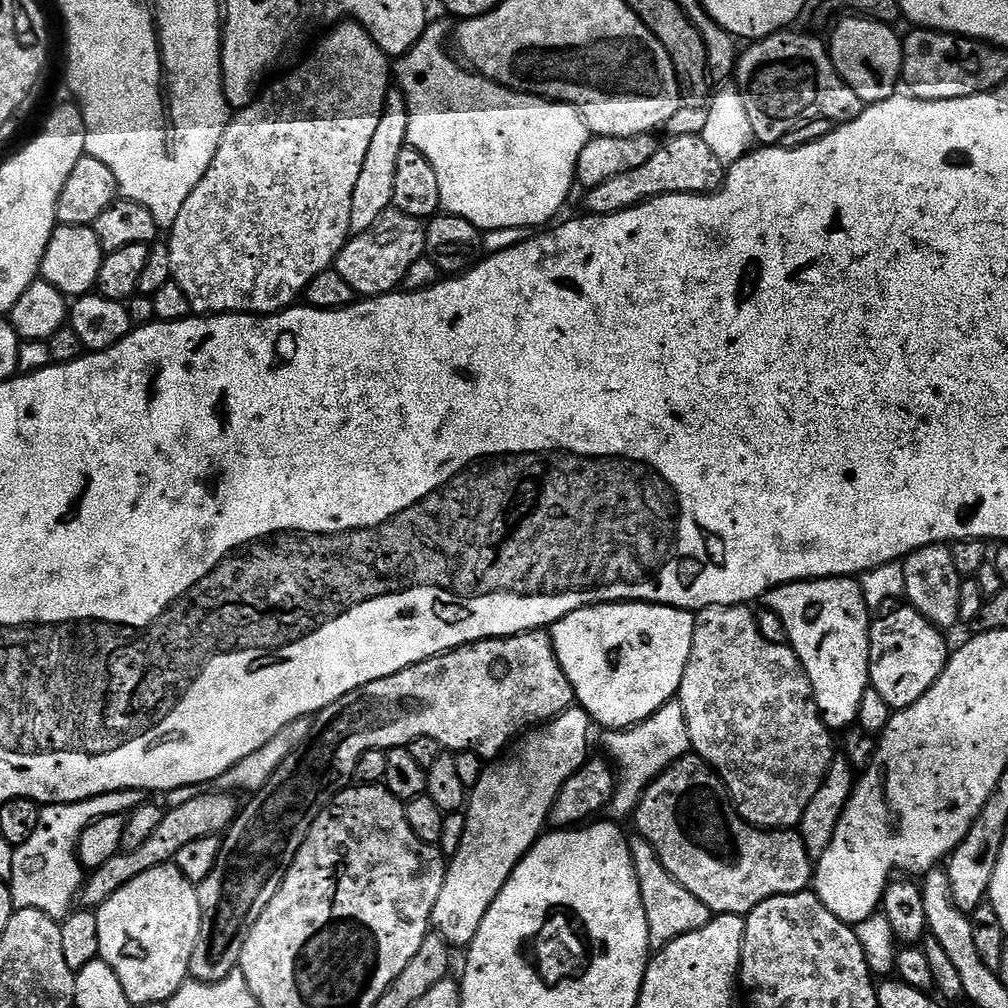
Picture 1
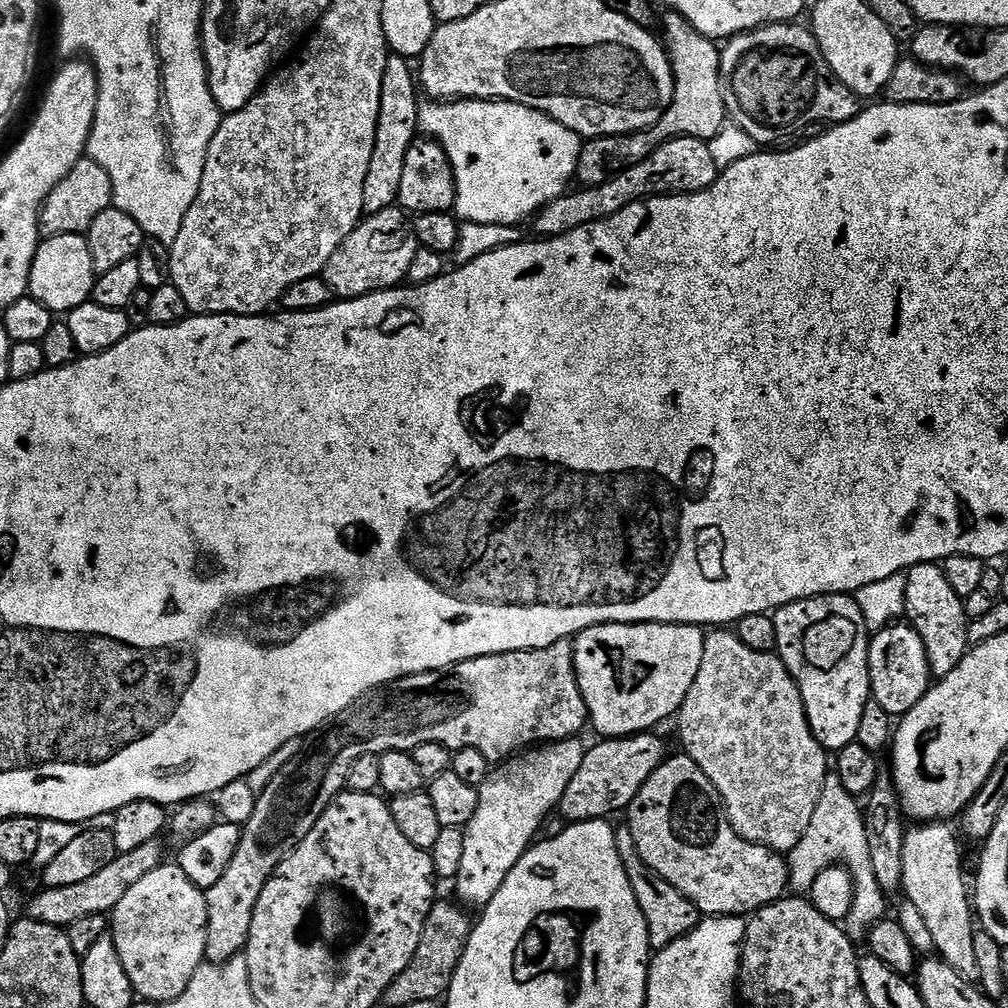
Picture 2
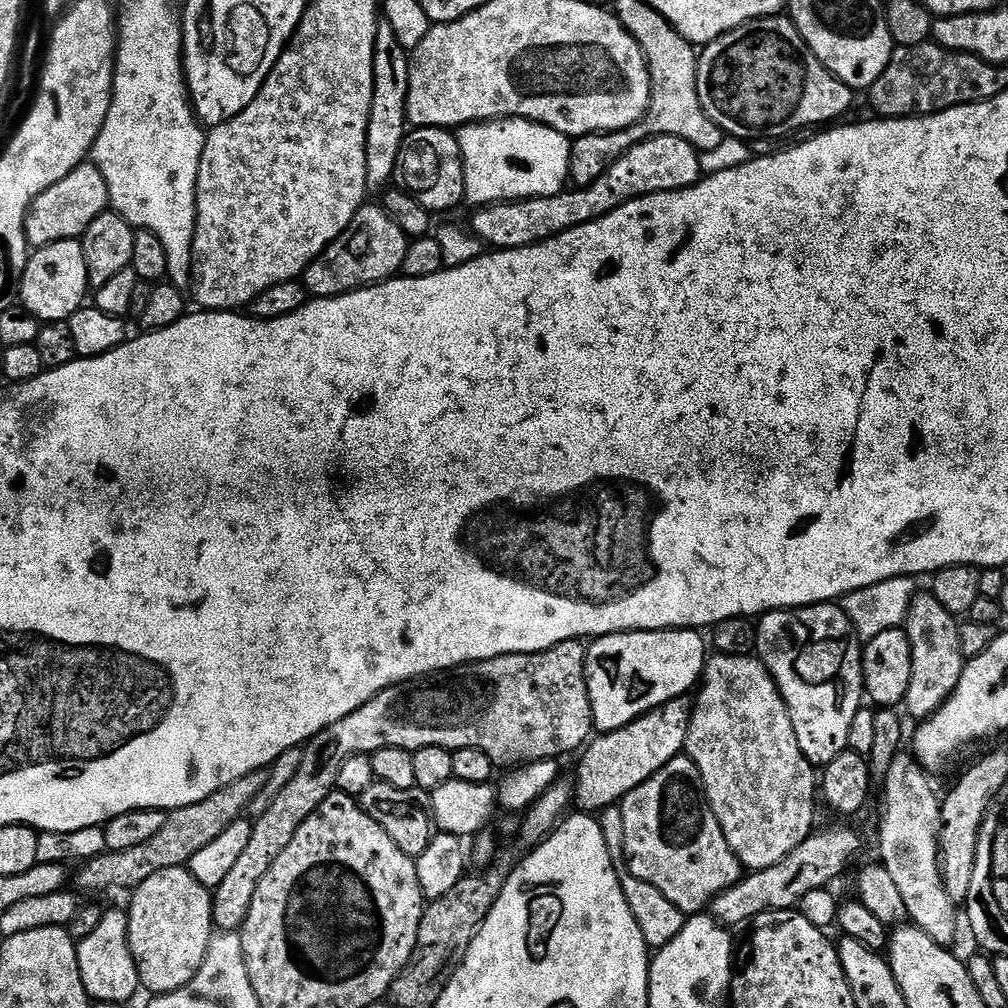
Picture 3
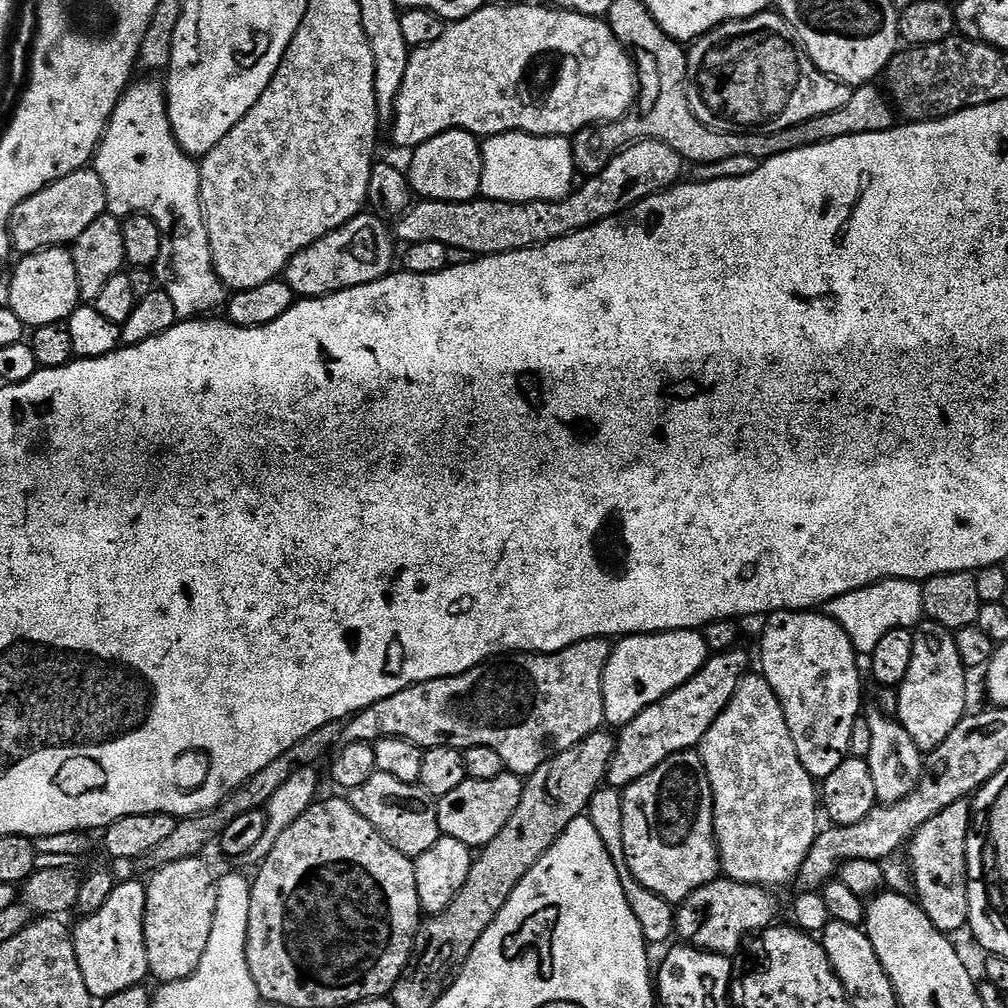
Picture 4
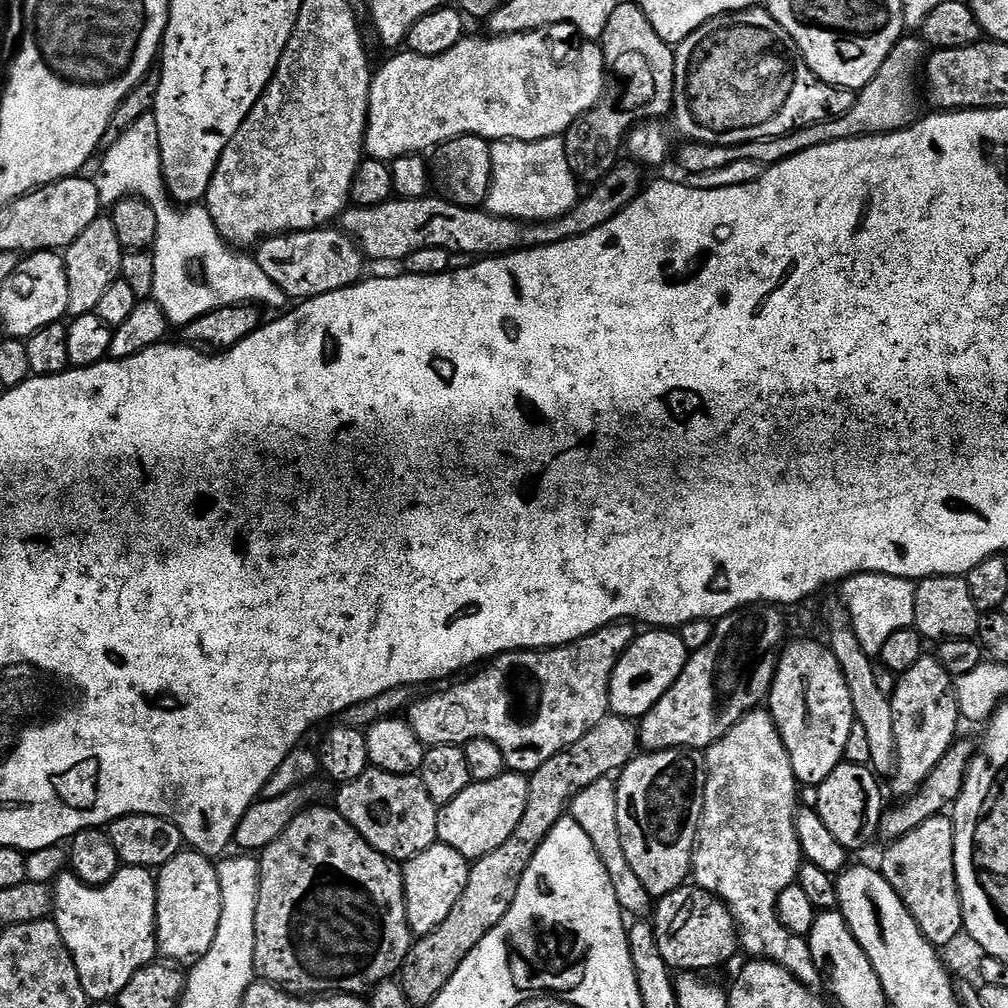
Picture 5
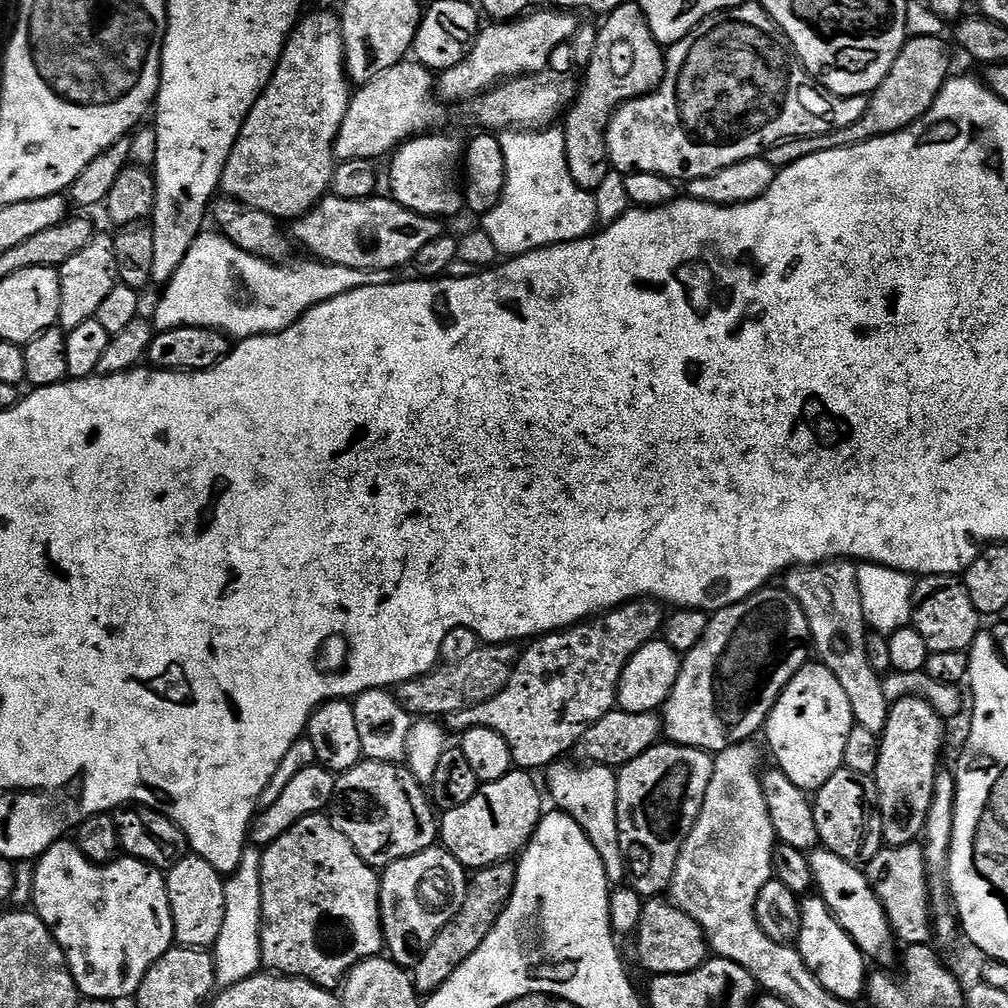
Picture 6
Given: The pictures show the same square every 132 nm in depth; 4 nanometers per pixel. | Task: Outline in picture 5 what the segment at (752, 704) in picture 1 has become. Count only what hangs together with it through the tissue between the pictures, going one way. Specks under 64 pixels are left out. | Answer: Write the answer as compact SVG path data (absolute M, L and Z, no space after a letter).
M749 710L722 739L706 749L703 757L704 805L692 847L691 879L695 887L714 894L731 910L732 917L736 919L739 947L743 951L745 948L749 957L771 960L790 970L790 974L794 974L794 978L798 978L798 982L807 988L819 989L822 973L816 969L814 954L810 954L807 939L786 930L786 926L782 926L776 917L778 894L782 894L786 886L796 883L802 857L796 833L798 781L772 713L767 710Z

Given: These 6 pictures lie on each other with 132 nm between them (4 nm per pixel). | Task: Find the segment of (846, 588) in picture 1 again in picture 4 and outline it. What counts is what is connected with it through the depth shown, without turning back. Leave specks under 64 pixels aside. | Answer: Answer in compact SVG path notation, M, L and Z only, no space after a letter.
M785 610L771 613L771 615L767 617L767 620L768 625L765 626L764 633L760 636L760 664L764 667L761 668L762 674L770 682L774 694L780 700L782 710L786 714L786 726L790 726L790 738L794 738L794 750L798 750L798 758L802 762L802 766L806 766L806 770L812 776L813 780L822 782L830 774L834 774L834 770L838 770L838 766L842 766L842 762L849 755L850 730L854 730L854 722L861 715L860 672L856 669L858 653L856 649L853 648L850 638L842 630L842 626L838 626L838 622L831 620L823 611Z

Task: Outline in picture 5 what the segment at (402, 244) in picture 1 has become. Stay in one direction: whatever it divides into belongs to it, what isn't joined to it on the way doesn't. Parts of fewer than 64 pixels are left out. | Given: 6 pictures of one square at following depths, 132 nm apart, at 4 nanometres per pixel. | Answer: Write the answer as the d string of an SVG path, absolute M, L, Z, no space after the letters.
M336 226L314 228L311 232L265 236L255 245L254 259L258 266L262 266L266 278L281 288L285 297L292 302L313 300L322 294L348 288L365 275L366 265L366 257L355 240Z

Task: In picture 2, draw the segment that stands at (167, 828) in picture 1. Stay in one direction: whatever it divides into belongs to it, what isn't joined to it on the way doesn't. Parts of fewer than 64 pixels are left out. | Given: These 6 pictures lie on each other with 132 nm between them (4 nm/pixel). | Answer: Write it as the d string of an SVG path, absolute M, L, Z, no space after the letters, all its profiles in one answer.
M154 839L138 846L138 850L119 853L114 862L110 862L110 866L98 870L98 874L93 874L82 882L74 882L74 886L41 887L40 893L28 904L27 919L46 922L55 928L66 930L71 924L78 922L78 918L86 918L86 914L111 914L118 902L126 898L126 890L130 890L130 886L135 886L143 876L150 874L150 870L165 863L166 856L160 843L159 839Z

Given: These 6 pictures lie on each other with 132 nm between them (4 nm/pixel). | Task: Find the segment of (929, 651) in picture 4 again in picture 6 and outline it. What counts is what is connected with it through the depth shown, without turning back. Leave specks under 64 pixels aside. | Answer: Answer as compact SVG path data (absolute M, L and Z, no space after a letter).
M921 696L891 701L886 726L879 733L880 753L876 767L876 804L882 818L882 834L887 847L915 844L923 837L928 810L932 805L936 774L941 769L945 721Z

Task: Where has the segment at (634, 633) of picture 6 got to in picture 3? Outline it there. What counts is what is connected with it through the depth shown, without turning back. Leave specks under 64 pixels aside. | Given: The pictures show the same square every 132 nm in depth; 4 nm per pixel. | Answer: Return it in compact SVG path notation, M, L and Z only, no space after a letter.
M574 639L548 648L545 652L523 652L476 660L473 664L459 664L447 672L433 672L431 676L391 684L370 698L370 702L358 706L354 714L346 714L346 718L318 733L303 745L302 766L298 766L298 774L294 774L294 778L290 778L290 783L282 789L282 794L270 802L270 810L255 817L250 846L246 846L246 851L236 859L230 874L226 874L226 878L222 878L222 882L215 888L212 898L213 925L220 932L235 932L244 925L246 914L250 914L254 890L258 890L258 882L266 878L266 870L274 866L274 858L278 858L278 854L290 846L294 834L298 834L298 826L302 826L302 822L306 822L306 818L310 818L310 814L314 814L314 810L318 810L318 806L322 806L324 799L333 792L338 782L338 770L342 770L342 762L354 754L371 754L383 748L415 750L422 746L442 746L453 750L477 748L490 754L497 769L511 770L519 768L521 764L556 760L575 748L583 749L594 732L586 674L587 657L587 647L579 639Z

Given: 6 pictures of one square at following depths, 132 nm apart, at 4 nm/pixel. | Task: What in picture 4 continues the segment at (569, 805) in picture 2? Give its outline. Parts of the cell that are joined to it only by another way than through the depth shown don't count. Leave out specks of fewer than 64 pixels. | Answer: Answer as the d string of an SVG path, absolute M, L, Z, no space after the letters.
M741 650L709 655L704 665L685 684L678 686L657 704L623 725L616 736L616 749L608 766L606 784L609 788L628 788L638 778L649 776L667 756L695 749L710 730L718 714L727 706L740 679L749 671L748 656Z

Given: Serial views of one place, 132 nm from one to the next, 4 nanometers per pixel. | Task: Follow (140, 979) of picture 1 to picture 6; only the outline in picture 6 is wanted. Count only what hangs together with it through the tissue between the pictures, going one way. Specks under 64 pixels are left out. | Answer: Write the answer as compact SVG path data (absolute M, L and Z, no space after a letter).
M189 854L178 866L167 869L168 897L174 922L175 943L185 948L211 949L222 934L222 922L226 914L225 877L210 862Z

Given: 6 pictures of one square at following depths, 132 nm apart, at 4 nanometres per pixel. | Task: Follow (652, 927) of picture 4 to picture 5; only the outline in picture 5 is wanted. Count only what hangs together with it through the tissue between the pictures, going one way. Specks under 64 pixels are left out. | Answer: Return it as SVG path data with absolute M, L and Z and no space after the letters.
M605 778L594 782L594 786L586 786L570 805L570 818L586 830L590 842L594 842L594 850L598 850L598 858L602 858L602 866L606 866L606 874L610 874L610 886L614 886L614 898L618 898L620 911L632 918L644 918L653 911L654 897L642 886L642 881L634 870L630 870L630 862L626 862L626 850L622 850L622 834L618 834L618 794L617 781Z

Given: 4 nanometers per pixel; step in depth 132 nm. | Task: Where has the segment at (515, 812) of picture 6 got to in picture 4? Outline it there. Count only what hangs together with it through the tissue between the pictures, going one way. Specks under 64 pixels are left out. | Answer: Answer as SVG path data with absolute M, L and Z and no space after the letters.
M505 770L498 778L485 780L464 780L450 794L439 797L435 801L438 814L438 826L443 835L458 838L467 848L479 850L498 838L502 826L510 822L514 810L518 810L518 802L522 798L524 780Z

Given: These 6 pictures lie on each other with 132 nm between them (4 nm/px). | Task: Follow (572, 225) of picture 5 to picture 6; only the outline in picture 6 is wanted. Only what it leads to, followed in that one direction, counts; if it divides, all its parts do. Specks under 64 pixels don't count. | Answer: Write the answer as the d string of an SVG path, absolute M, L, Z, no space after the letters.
M384 194L368 197L367 200L347 200L334 195L327 195L304 216L295 217L290 236L309 252L309 257L326 264L337 264L347 268L361 268L364 272L392 272L405 264L411 265L412 259L426 246L442 234L441 221L435 216L423 216L407 209L396 200Z

